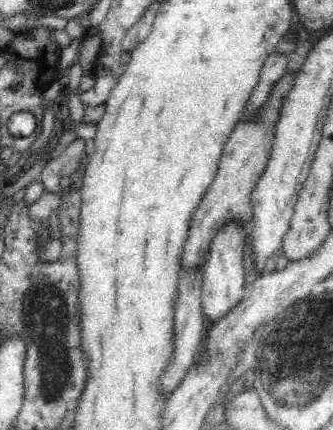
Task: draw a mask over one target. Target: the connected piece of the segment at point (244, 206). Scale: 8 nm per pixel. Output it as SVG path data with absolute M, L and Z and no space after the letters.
M286 70L272 86L266 105L254 115L246 116L240 120L240 123L234 128L234 132L228 137L218 172L198 203L194 216L192 216L190 234L184 243L181 256L181 274L185 274L190 268L196 268L200 262L204 262L214 236L220 232L224 225L231 221L252 221L251 192L268 164L274 144L276 124L280 119L280 110L285 98L294 87L296 77L297 72Z

